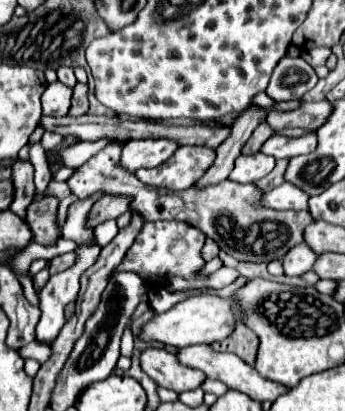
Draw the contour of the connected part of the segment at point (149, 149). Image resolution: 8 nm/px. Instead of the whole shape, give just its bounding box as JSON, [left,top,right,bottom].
[120,140,178,174]

